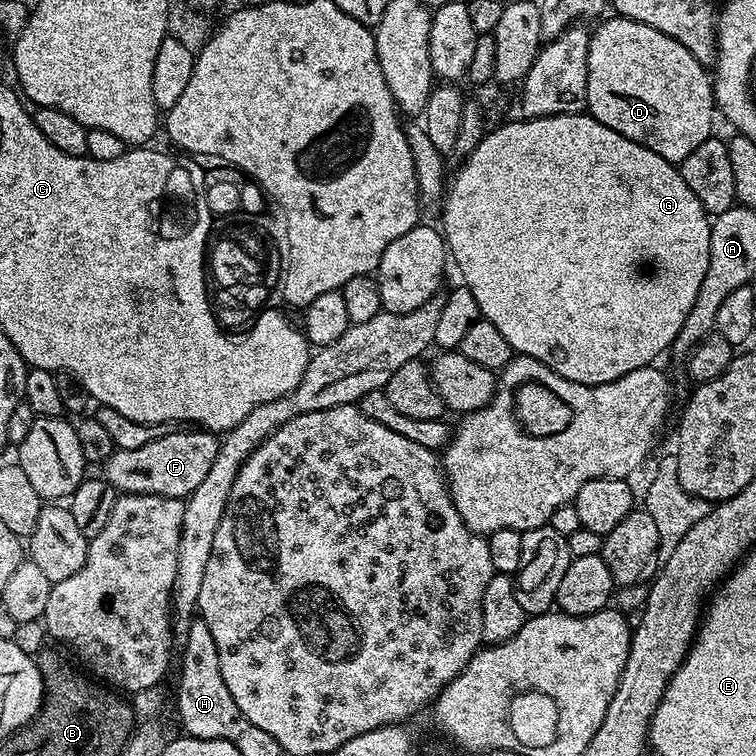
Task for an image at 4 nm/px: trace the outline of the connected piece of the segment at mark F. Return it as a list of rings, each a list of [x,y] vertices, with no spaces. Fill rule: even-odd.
[[[184,430],[157,434],[146,446],[138,450],[116,450],[102,465],[103,479],[107,480],[117,493],[158,494],[166,498],[184,500],[201,484],[202,478],[214,463],[220,440],[217,433],[207,430]]]

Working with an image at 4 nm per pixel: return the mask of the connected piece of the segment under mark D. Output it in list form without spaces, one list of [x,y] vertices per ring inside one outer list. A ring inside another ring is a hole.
[[[612,14],[609,17],[609,20],[601,19],[601,24],[591,29],[588,37],[587,115],[602,122],[602,126],[610,126],[610,130],[618,130],[622,138],[630,138],[646,146],[646,150],[654,150],[654,154],[662,154],[662,158],[679,165],[690,150],[702,146],[702,142],[713,135],[712,119],[717,119],[718,109],[709,69],[700,64],[682,42],[674,42],[674,38],[662,34],[662,30],[654,30],[654,26],[634,22],[625,16]]]

